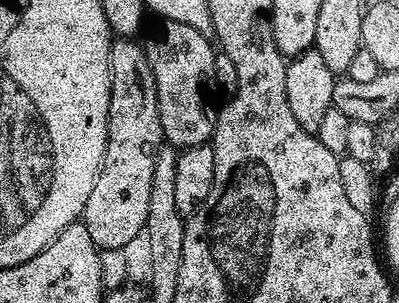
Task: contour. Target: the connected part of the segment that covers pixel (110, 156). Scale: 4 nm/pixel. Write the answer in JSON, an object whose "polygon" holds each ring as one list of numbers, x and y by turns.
{"polygon":[[120,36,110,48,110,108,108,109,108,143,104,149,104,162,96,178,94,188,90,188,90,200,86,200,82,221,90,240,96,249,125,249,136,237,141,237,148,224,150,212,150,180,154,180,154,160,164,142,162,120,158,112,154,72,148,63,148,52,128,36]]}

